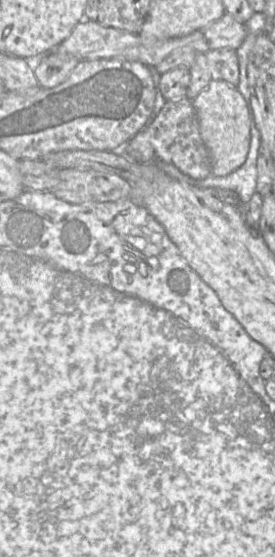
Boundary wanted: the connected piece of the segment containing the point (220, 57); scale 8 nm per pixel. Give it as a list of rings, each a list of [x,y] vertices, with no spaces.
[[[221,48],[198,53],[189,72],[191,79],[186,98],[191,101],[212,81],[223,80],[237,87],[240,81],[237,49]]]

